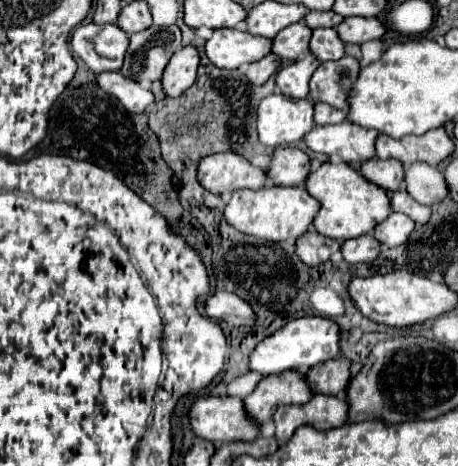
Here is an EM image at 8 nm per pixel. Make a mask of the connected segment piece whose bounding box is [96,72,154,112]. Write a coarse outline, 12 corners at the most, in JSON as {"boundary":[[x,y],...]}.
{"boundary":[[102,72],[96,82],[128,112],[154,102],[150,90],[120,72]]}

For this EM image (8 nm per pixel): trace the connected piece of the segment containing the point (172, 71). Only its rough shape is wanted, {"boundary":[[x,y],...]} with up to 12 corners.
{"boundary":[[184,46],[162,76],[162,90],[178,98],[196,82],[200,56]]}

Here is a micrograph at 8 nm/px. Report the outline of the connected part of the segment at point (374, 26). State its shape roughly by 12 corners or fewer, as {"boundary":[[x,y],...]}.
{"boundary":[[346,18],[336,28],[344,44],[378,40],[386,32],[378,18]]}

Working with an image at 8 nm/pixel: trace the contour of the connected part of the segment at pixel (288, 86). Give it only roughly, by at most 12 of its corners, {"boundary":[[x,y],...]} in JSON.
{"boundary":[[314,56],[282,66],[276,86],[284,96],[306,98],[318,60]]}

